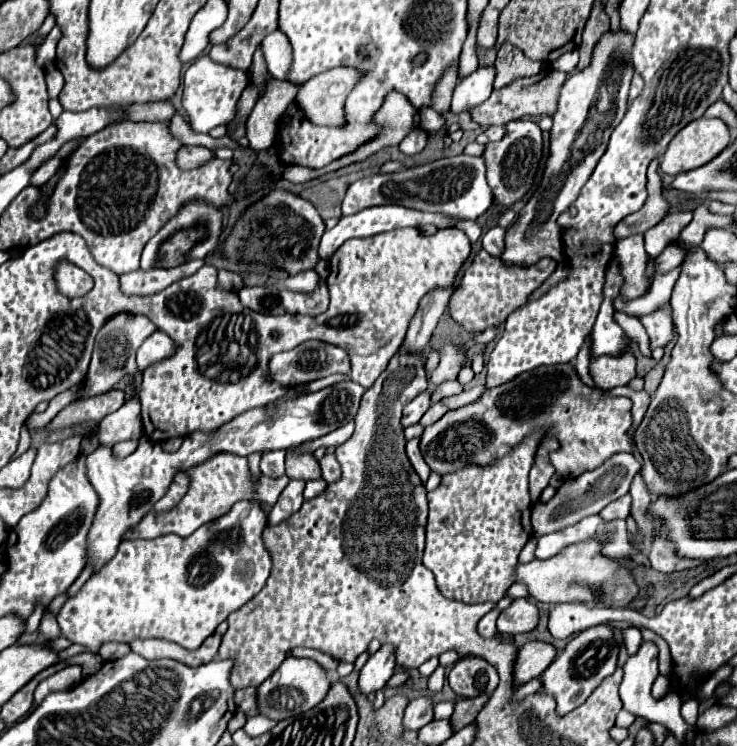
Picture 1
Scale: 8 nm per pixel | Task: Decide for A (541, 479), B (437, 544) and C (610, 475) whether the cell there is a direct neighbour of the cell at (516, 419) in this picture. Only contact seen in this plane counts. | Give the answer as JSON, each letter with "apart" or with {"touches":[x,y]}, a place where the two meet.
{"A":{"touches":[550,464]},"B":{"touches":[495,460]},"C":{"touches":[597,466]}}

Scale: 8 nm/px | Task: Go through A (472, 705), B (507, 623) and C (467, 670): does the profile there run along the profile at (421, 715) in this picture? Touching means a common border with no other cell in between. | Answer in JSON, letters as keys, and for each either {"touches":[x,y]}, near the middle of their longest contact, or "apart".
{"A":"apart","B":"apart","C":"apart"}

